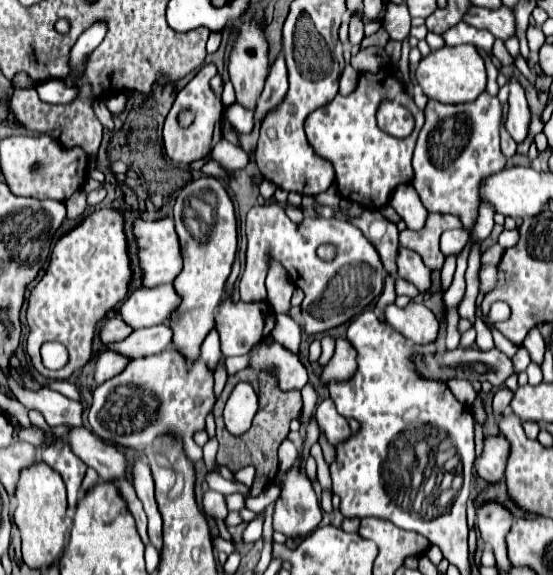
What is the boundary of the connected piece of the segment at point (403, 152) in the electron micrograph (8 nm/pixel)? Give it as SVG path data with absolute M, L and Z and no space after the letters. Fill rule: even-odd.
M382 67L378 73L364 71L350 95L336 95L328 105L312 111L306 119L306 135L316 155L332 163L340 195L352 203L362 205L364 209L380 209L390 201L390 195L398 185L412 183L412 153L422 125L424 111L418 109L412 95L406 93L404 83L396 77L394 67ZM384 97L394 99L412 111L416 127L408 139L396 139L378 129L376 109Z

